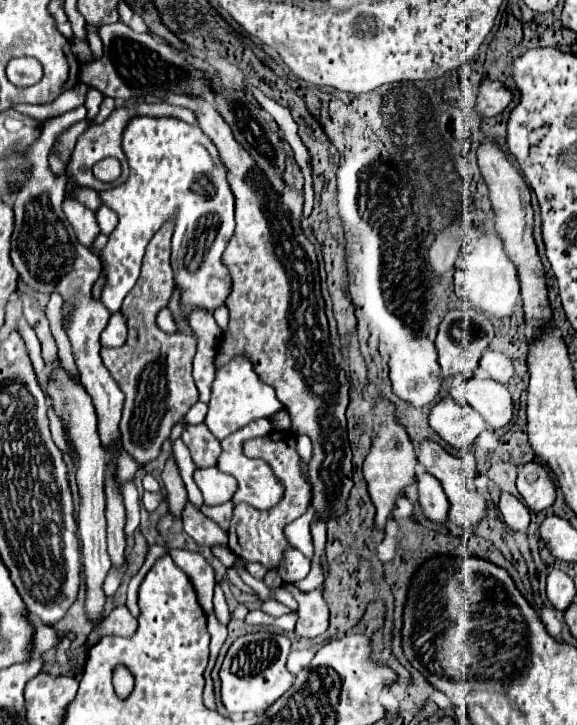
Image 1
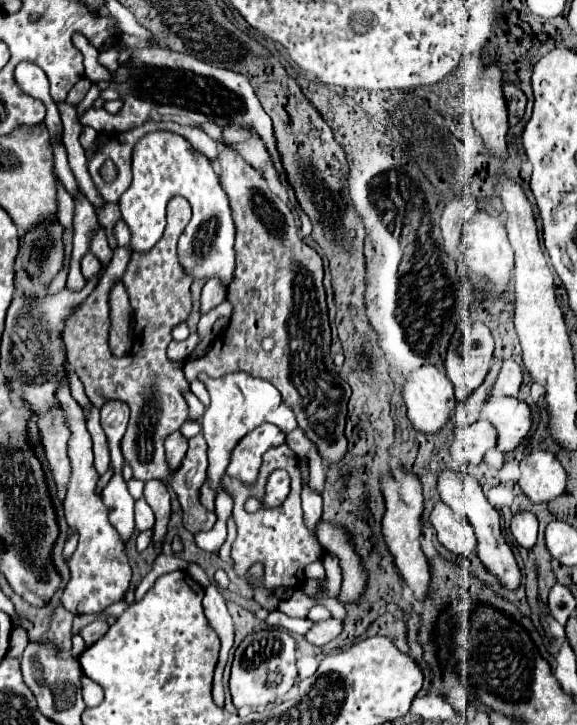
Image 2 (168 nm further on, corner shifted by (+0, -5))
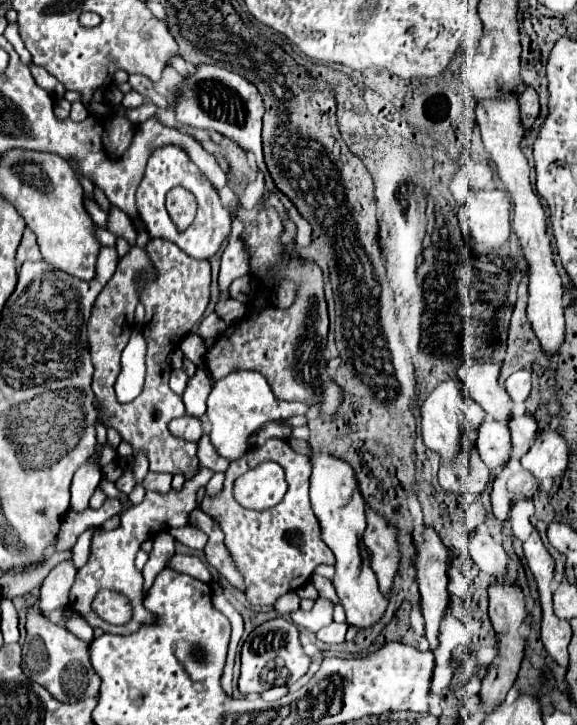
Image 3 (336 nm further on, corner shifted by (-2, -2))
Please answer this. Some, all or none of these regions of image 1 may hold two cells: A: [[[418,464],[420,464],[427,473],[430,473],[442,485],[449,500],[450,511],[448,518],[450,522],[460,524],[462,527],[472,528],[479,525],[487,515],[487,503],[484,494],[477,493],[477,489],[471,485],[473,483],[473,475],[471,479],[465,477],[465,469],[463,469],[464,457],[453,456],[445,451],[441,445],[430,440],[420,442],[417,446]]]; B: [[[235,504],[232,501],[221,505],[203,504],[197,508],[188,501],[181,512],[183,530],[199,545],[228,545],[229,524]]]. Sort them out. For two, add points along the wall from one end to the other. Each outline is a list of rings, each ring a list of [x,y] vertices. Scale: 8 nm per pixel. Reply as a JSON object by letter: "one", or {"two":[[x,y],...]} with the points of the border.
{"A":"one","B":{"two":[[200,508],[213,520],[226,534]]}}

